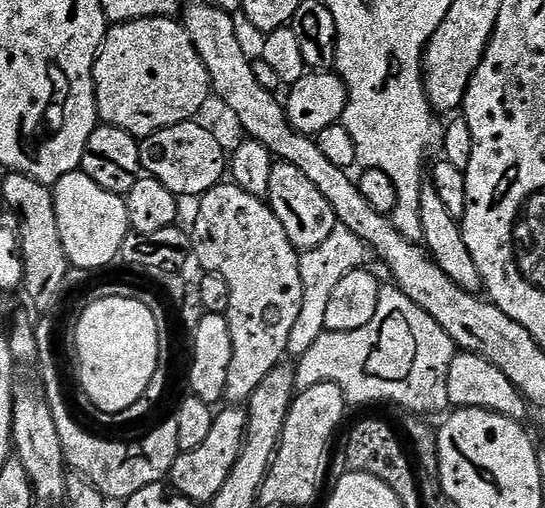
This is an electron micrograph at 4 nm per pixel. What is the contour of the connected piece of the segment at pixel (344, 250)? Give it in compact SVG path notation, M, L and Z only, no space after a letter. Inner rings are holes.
M339 224L332 229L331 235L319 247L304 250L300 254L303 303L300 305L299 318L291 327L291 339L288 341L290 356L298 357L305 354L311 343L315 343L315 339L324 330L328 300L331 299L331 292L335 291L336 284L345 274L368 264L369 257L371 258L371 250L365 241L359 239L349 228ZM337 257L345 257L345 269L333 269L333 261L337 261Z

